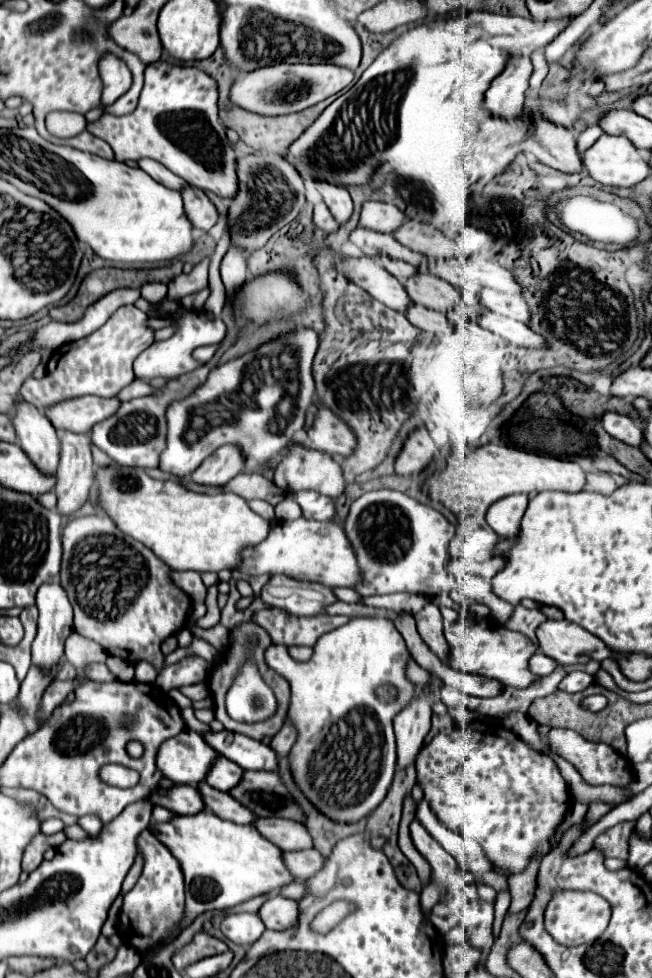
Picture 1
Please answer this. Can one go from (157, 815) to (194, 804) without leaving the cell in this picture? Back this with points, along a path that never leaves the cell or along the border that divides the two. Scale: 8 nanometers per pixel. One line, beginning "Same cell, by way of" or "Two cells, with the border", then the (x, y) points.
Two cells, with the border (154, 805), (164, 806), (164, 808), (172, 810), (172, 812), (176, 813), (177, 815)

